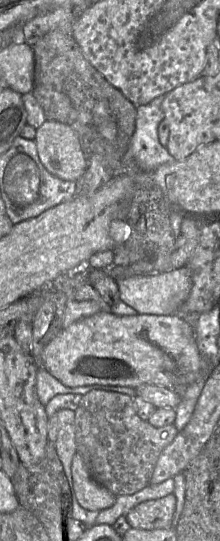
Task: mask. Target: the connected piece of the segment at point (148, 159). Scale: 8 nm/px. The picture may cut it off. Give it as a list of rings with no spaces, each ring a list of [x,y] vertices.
[[[159,96],[150,103],[137,107],[135,131],[128,154],[146,172],[152,172],[162,164],[175,162],[158,138],[158,125],[164,119],[163,98],[164,96]]]

